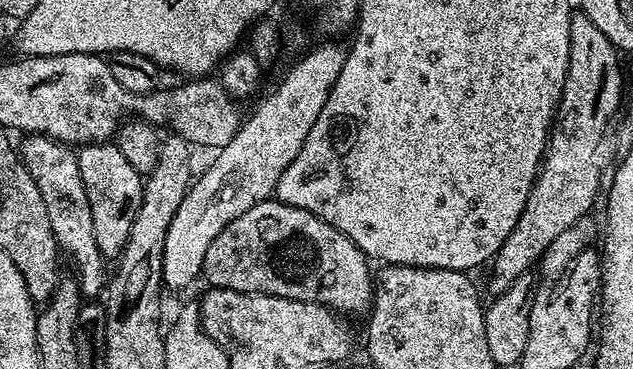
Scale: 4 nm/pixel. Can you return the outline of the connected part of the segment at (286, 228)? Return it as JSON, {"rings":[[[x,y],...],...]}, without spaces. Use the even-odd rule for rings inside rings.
{"rings":[[[272,197],[266,199],[264,203],[253,205],[253,209],[241,213],[241,217],[237,217],[237,221],[233,221],[225,229],[221,229],[221,233],[217,233],[213,245],[209,245],[209,253],[205,253],[202,278],[204,280],[208,279],[208,284],[211,287],[233,289],[234,291],[253,293],[254,295],[276,295],[277,297],[296,299],[297,301],[305,301],[306,303],[322,303],[324,307],[330,307],[336,313],[363,310],[363,312],[366,312],[373,303],[373,267],[371,271],[370,266],[372,267],[372,264],[369,262],[367,256],[364,255],[361,249],[357,249],[357,245],[353,241],[349,241],[349,237],[345,237],[345,233],[333,229],[333,225],[329,225],[321,217],[317,217],[305,209],[297,209],[293,205],[285,205]]]}

